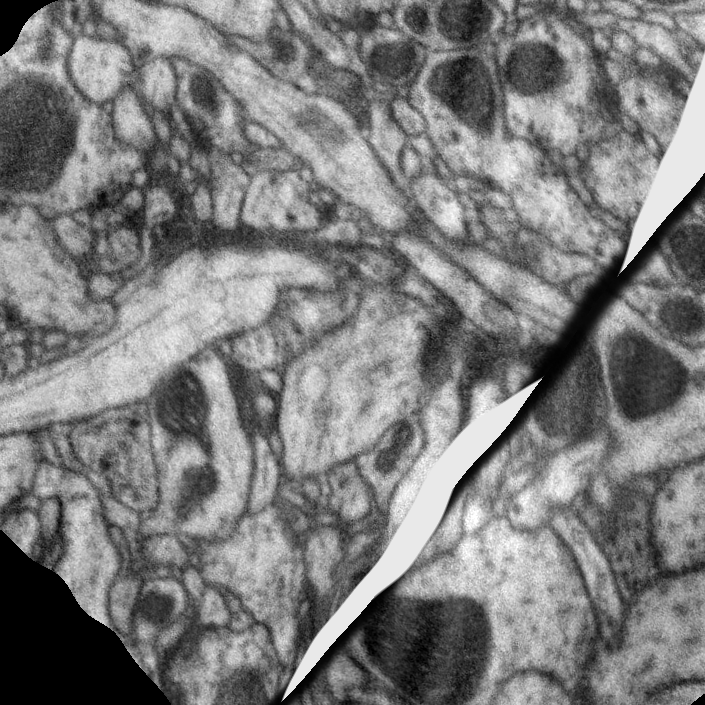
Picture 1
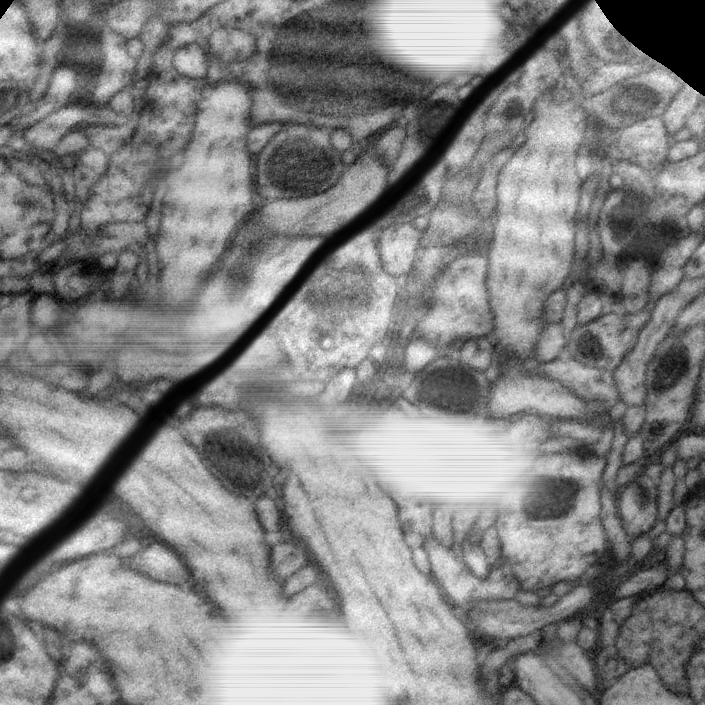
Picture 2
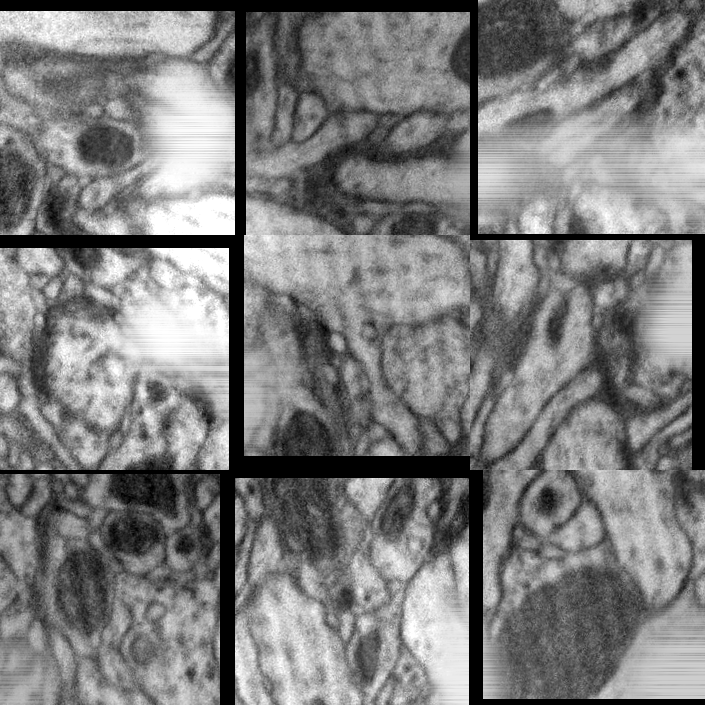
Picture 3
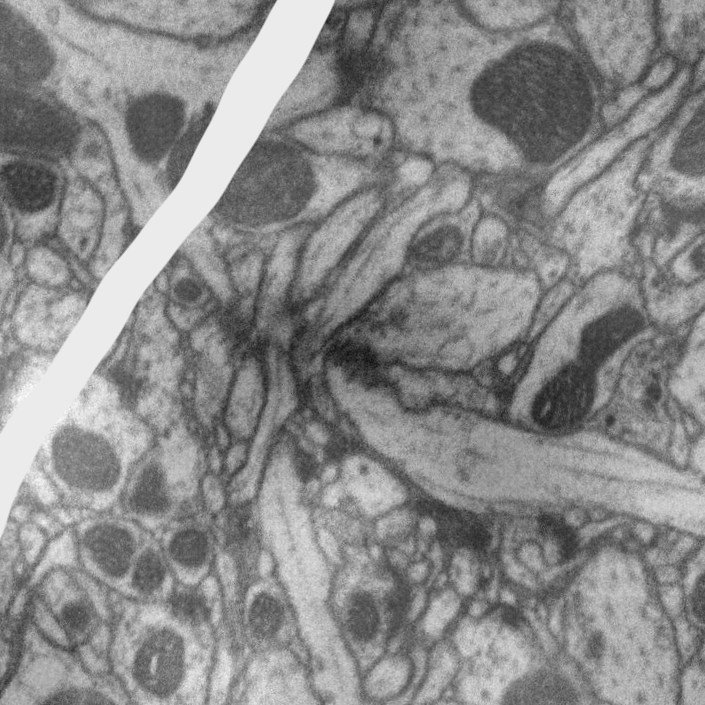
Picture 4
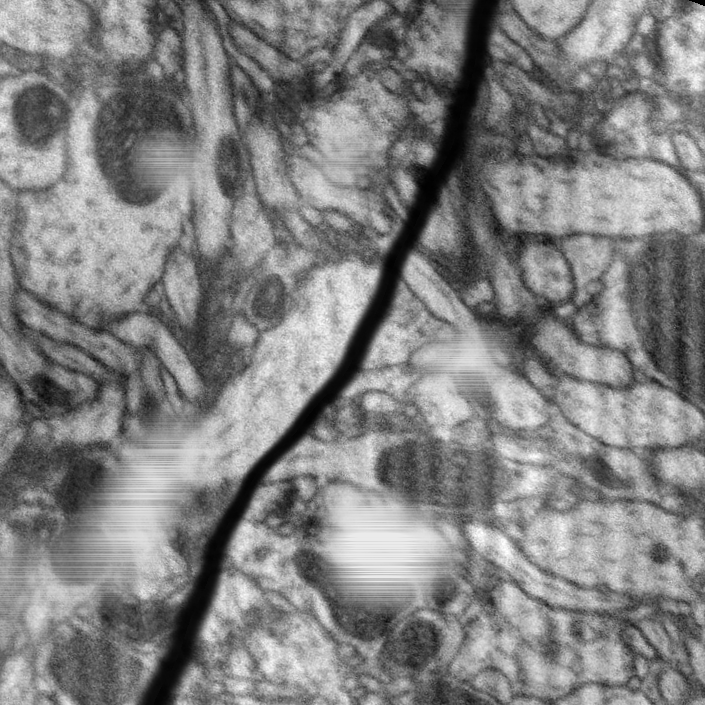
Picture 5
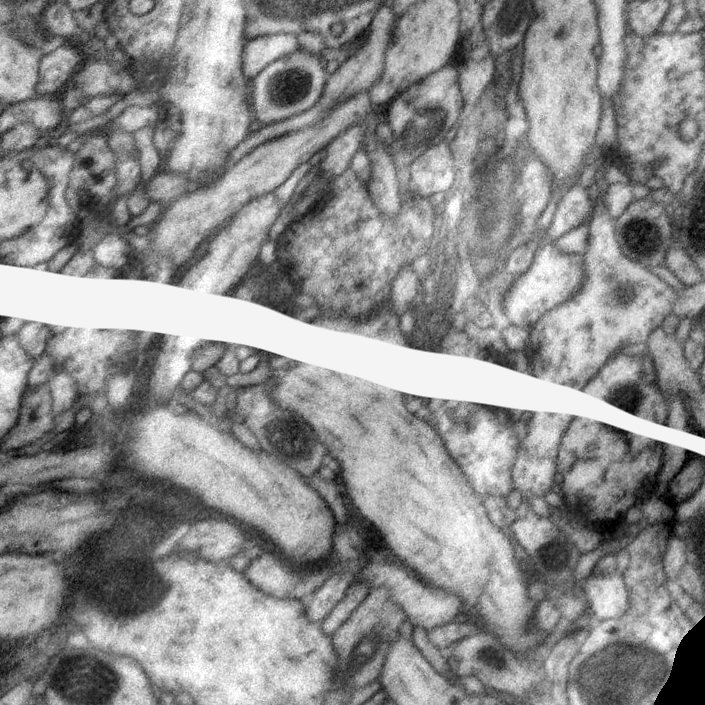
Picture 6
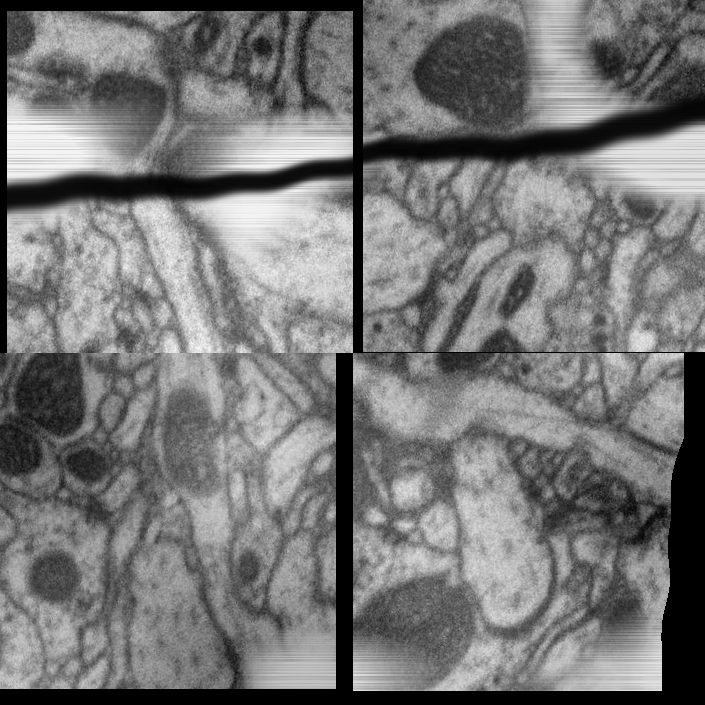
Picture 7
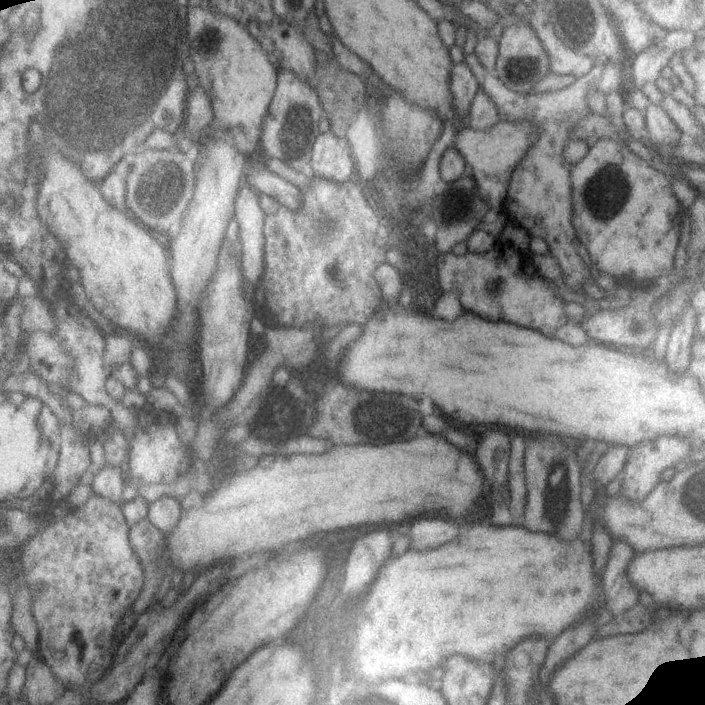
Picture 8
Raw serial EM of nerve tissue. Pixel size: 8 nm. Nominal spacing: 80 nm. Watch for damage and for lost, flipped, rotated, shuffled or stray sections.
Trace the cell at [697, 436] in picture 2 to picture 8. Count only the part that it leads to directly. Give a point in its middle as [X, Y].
[646, 65]

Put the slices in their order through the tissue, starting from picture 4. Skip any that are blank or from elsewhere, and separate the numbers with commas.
4, 1, 7, 5, 3, 6, 8, 2

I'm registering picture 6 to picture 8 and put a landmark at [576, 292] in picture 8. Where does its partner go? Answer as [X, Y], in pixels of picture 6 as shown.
[527, 476]

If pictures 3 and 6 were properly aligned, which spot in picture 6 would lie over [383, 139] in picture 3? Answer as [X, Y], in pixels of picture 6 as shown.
[260, 546]

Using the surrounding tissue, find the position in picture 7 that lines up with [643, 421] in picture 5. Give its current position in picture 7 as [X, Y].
[300, 611]

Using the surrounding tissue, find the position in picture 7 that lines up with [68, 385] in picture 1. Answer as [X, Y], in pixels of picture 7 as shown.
[541, 426]

